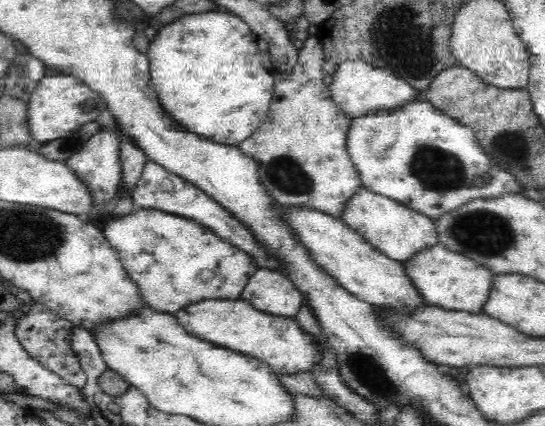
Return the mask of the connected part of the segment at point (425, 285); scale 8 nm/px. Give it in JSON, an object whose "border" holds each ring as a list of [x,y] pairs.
{"border":[[[441,243],[425,246],[401,262],[403,271],[423,303],[441,306],[447,310],[481,313],[481,306],[489,294],[491,274],[463,254],[449,252]]]}

